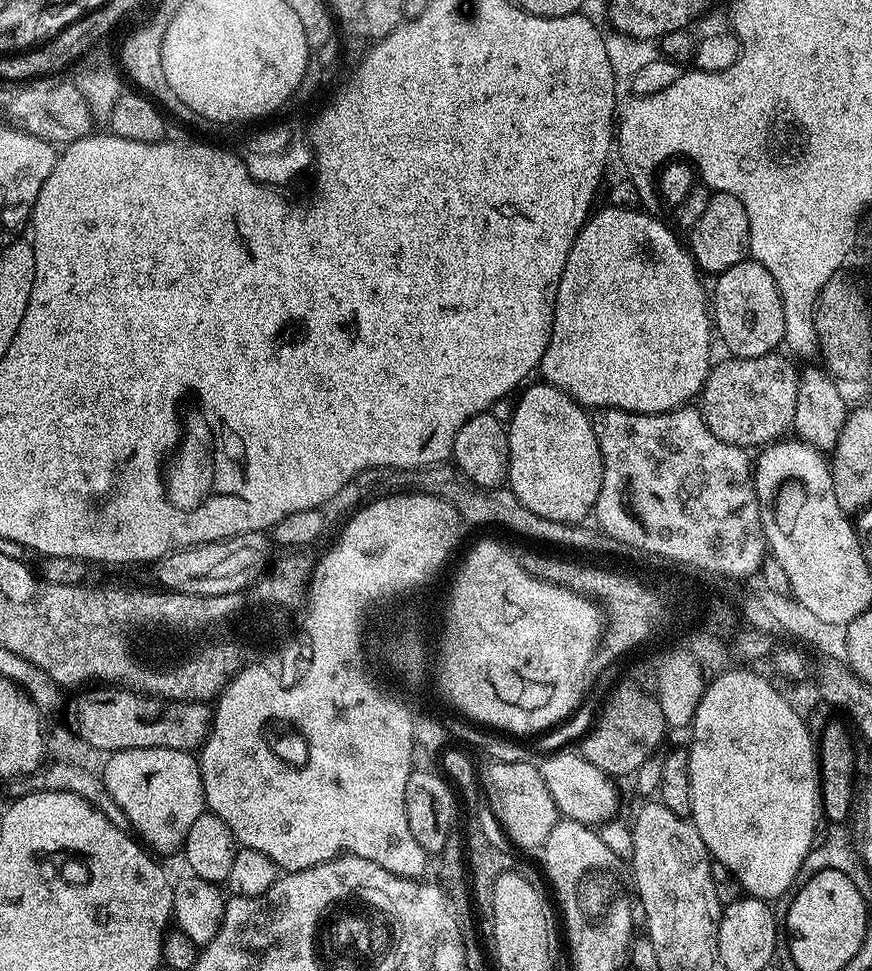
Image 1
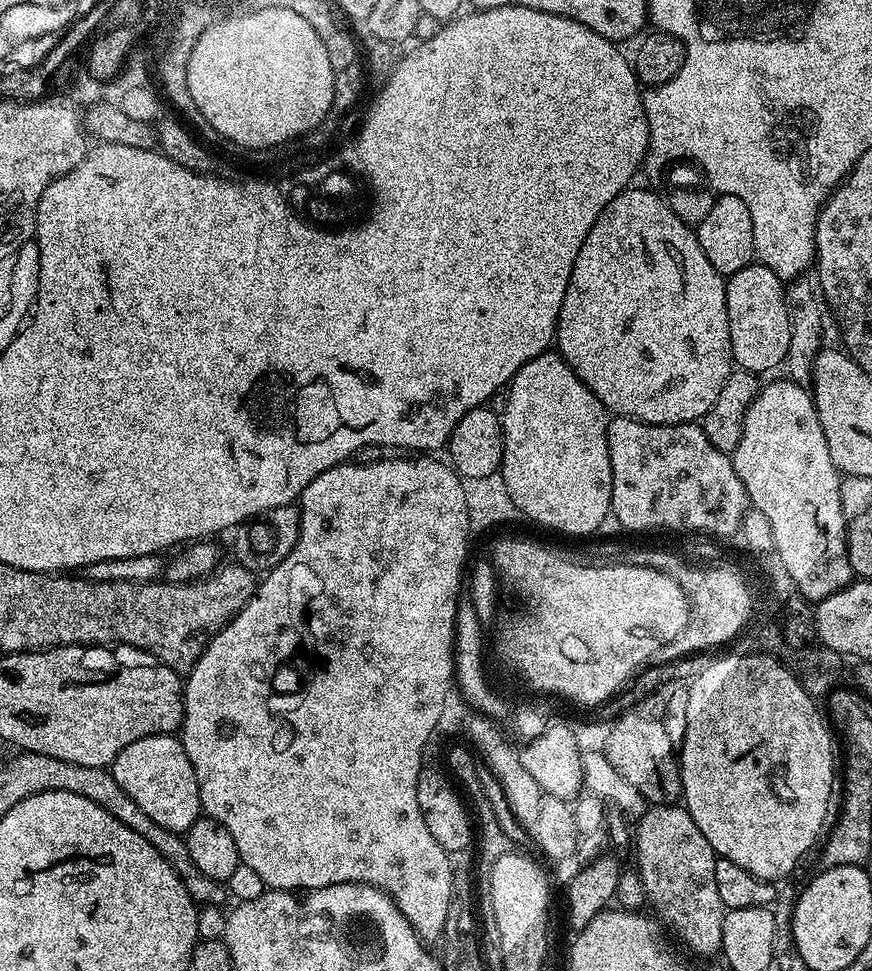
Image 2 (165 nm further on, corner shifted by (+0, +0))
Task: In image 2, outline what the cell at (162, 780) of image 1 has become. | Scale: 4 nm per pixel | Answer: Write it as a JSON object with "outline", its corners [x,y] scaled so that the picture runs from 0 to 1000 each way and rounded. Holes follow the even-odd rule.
{"outline":[[[201,757],[173,758],[158,764],[149,764],[140,777],[126,788],[128,800],[181,847],[181,851],[190,851],[196,857],[214,858],[216,853],[232,839],[229,831],[229,815],[222,797],[222,789],[218,789],[218,781],[213,781],[210,765]]]}

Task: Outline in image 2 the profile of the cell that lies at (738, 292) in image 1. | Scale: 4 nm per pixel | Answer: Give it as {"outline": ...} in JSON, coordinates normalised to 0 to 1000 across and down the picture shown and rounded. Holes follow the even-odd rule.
{"outline":[[[864,270],[846,278],[841,284],[834,285],[830,298],[833,299],[833,323],[835,324],[835,343],[839,369],[845,380],[864,385],[881,383],[884,379],[894,379],[901,365],[906,360],[906,327],[901,319],[899,306],[900,289],[893,288],[877,272]]]}

